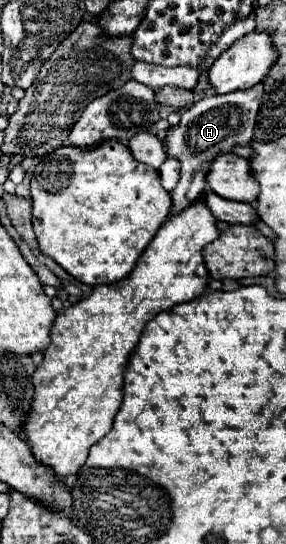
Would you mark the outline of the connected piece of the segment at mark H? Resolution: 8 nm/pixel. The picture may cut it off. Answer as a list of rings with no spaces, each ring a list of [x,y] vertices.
[[[256,84],[246,90],[234,90],[230,94],[220,94],[220,96],[206,96],[198,100],[192,108],[182,112],[182,120],[178,126],[170,128],[166,134],[166,152],[174,158],[180,160],[182,170],[180,170],[180,182],[172,190],[172,214],[180,214],[184,208],[188,208],[192,202],[196,202],[204,188],[206,188],[206,170],[210,166],[210,160],[216,154],[230,152],[236,144],[246,146],[252,140],[254,124],[256,124],[256,114],[260,108],[260,98],[264,90],[262,84]]]

